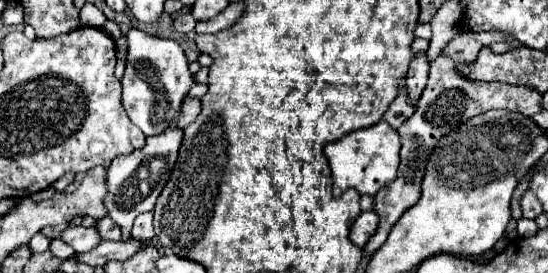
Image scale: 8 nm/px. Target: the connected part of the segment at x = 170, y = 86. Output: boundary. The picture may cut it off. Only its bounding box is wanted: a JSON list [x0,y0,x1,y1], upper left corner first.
[121,27,193,135]

